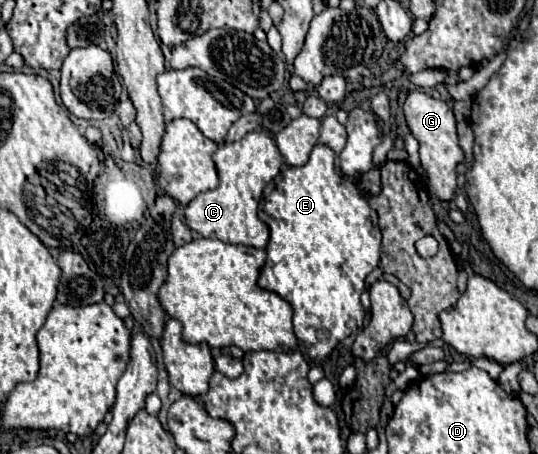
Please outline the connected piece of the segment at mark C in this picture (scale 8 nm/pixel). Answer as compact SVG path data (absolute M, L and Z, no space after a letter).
M266 130L248 132L242 140L222 144L214 152L214 164L220 176L220 184L214 190L200 192L184 210L190 230L204 238L218 238L228 244L244 244L264 248L270 238L270 230L258 218L258 202L264 186L278 176L282 168L282 156Z

